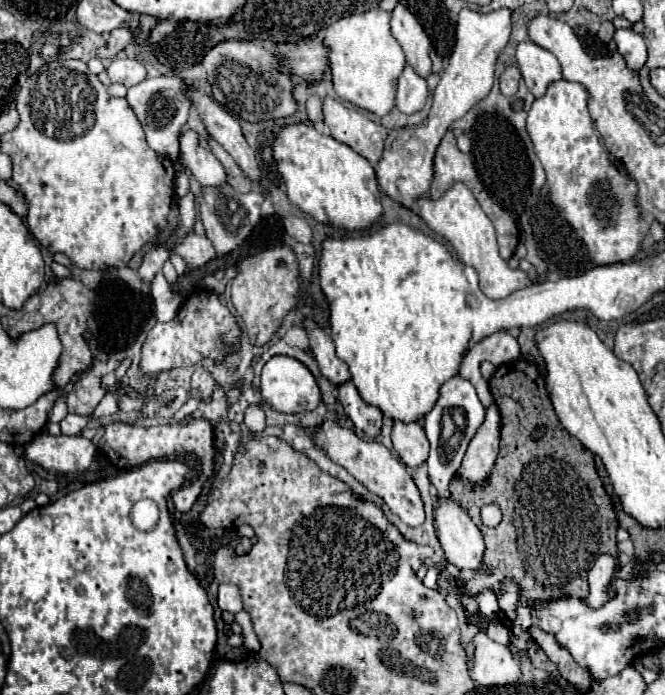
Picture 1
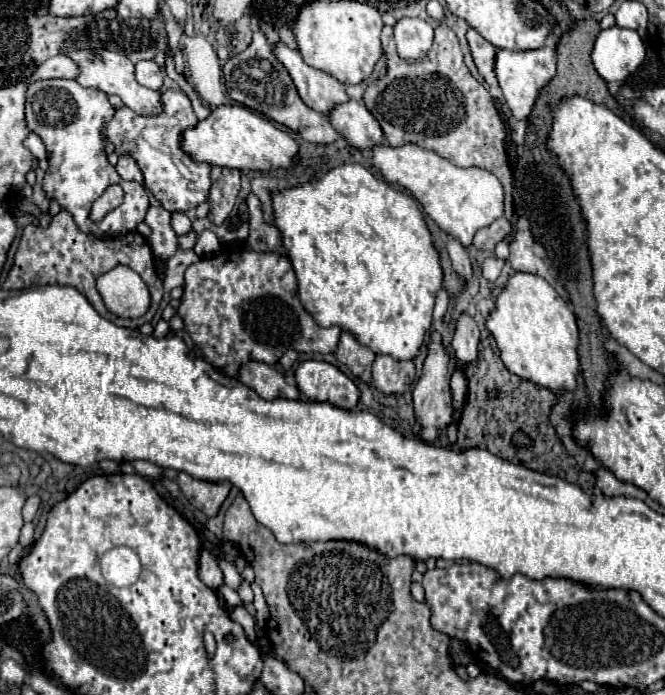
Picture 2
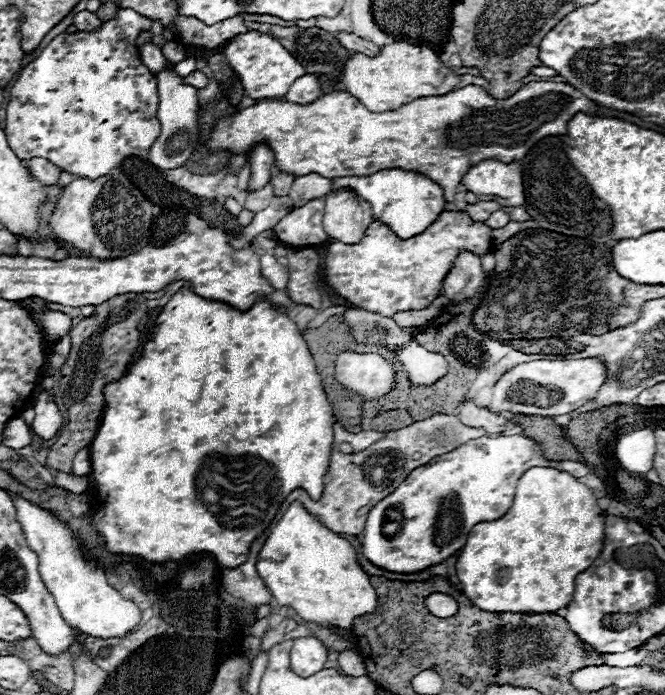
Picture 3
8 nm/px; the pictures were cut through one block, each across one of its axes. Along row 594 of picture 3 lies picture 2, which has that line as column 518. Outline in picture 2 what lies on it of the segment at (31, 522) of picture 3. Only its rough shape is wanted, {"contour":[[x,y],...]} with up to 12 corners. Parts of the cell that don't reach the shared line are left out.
{"contour":[[498,50],[496,76],[516,120],[528,120],[556,74],[554,50]]}

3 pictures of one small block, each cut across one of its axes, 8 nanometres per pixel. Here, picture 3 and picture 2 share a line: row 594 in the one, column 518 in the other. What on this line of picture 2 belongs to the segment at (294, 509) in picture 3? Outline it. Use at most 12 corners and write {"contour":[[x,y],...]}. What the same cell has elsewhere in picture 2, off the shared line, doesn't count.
{"contour":[[516,272],[486,328],[510,372],[552,392],[580,376],[578,320]]}

